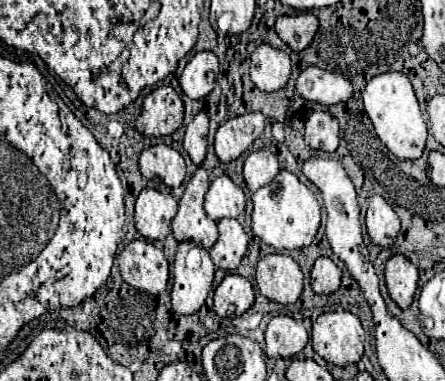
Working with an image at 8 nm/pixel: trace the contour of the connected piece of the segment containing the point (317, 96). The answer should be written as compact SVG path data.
M310 66L300 72L294 92L308 102L338 104L352 96L352 84L344 76Z

